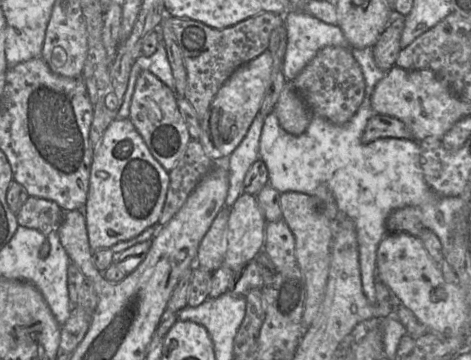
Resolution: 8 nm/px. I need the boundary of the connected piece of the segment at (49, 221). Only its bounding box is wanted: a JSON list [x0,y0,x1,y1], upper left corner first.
[16,196,65,233]

